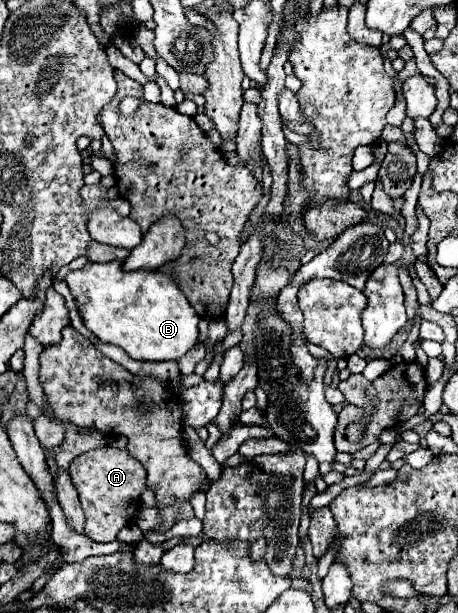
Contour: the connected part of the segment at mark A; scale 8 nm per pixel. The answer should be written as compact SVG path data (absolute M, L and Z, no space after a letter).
M112 446L88 450L70 462L72 484L78 490L82 510L86 514L84 534L94 542L112 542L118 532L132 524L138 508L140 496L146 490L146 470L130 456L128 450L118 450Z

